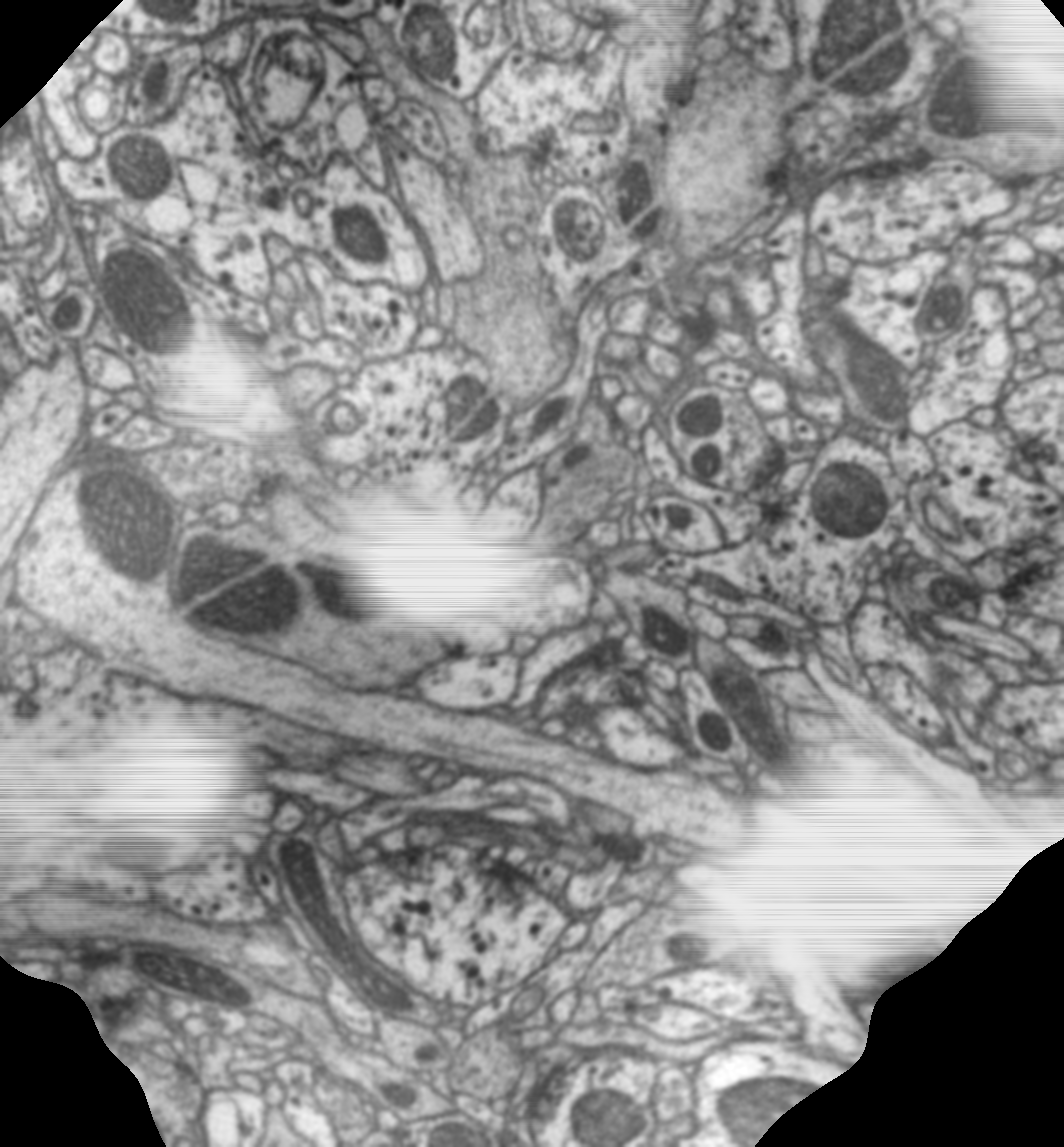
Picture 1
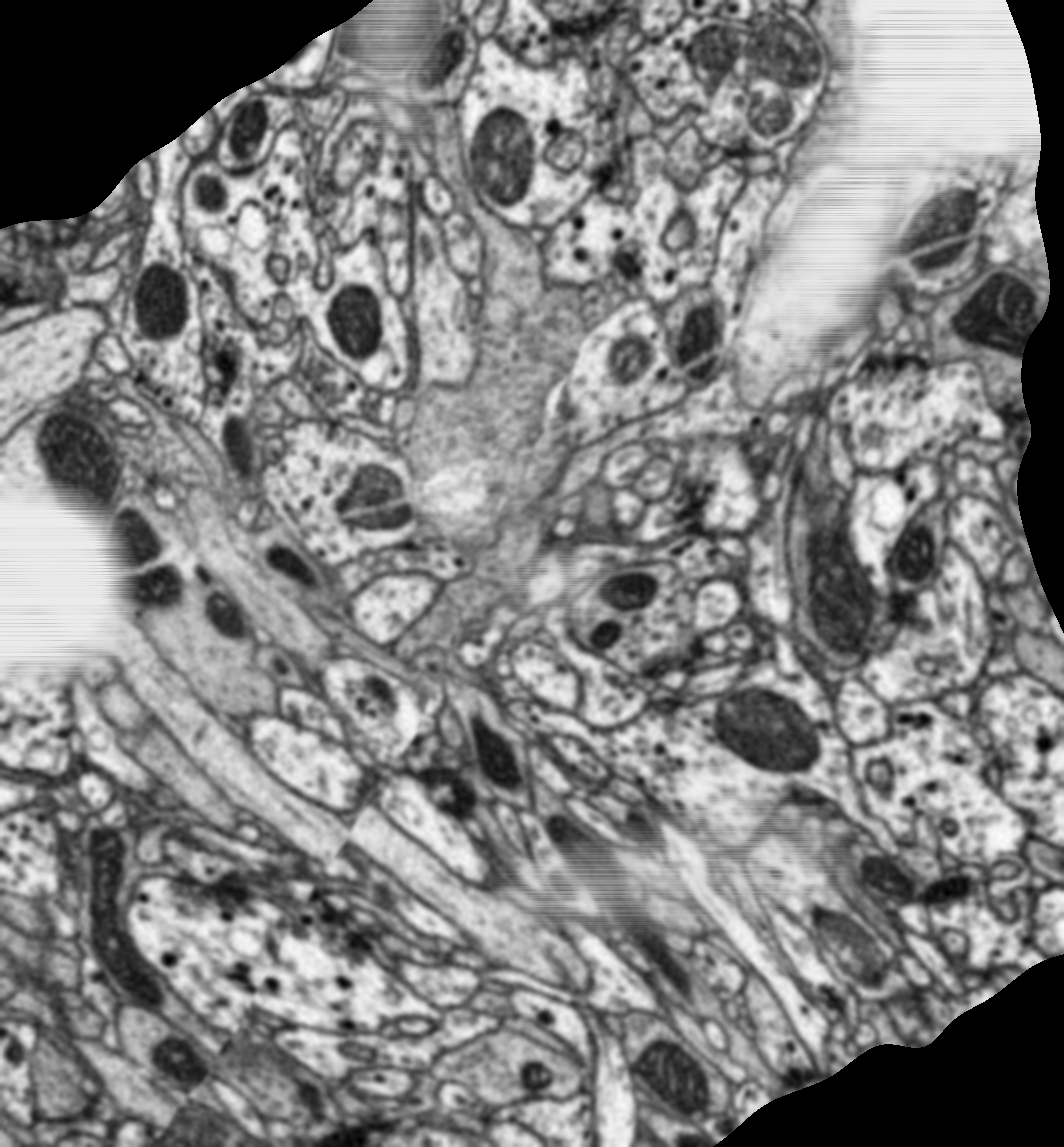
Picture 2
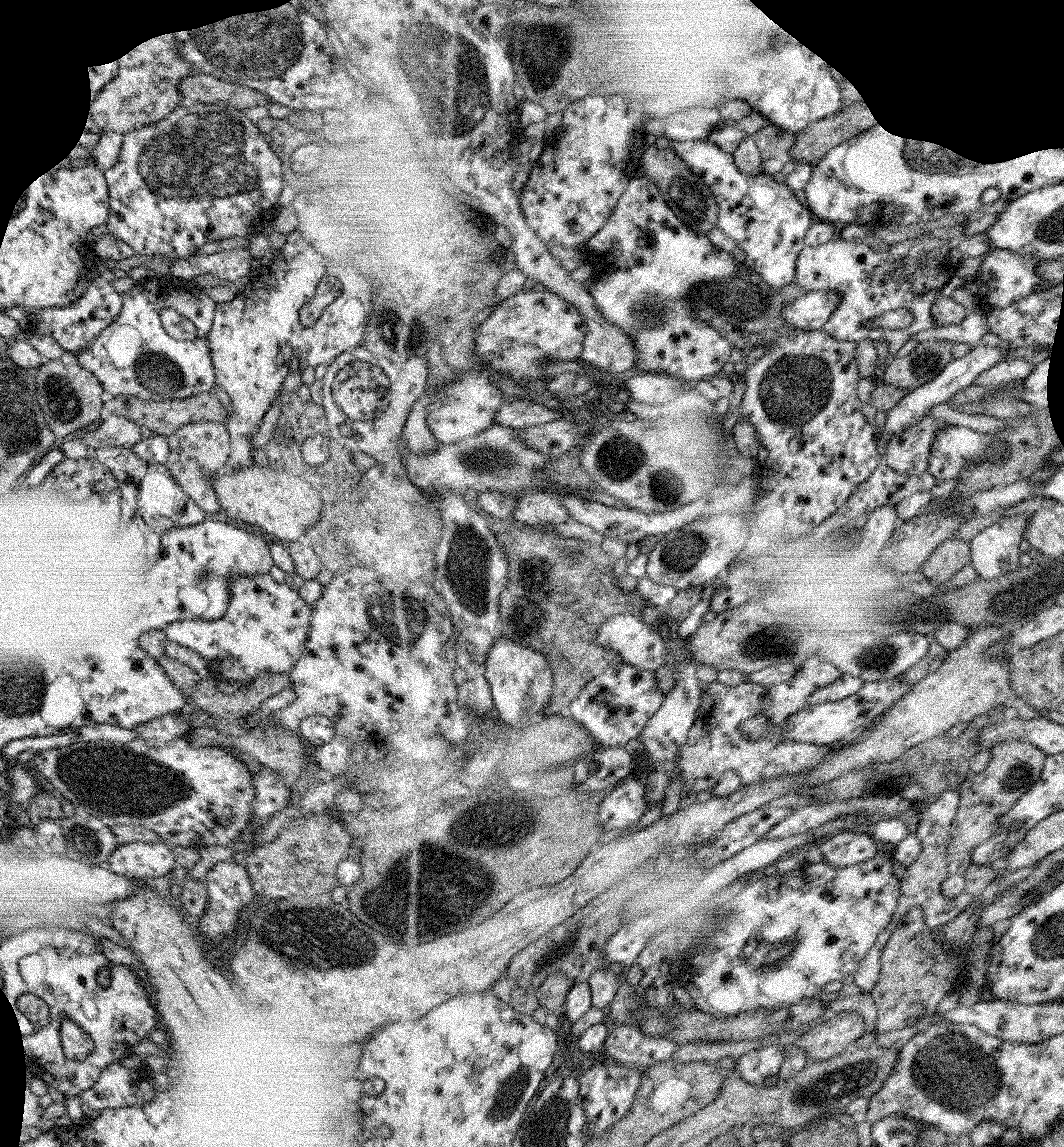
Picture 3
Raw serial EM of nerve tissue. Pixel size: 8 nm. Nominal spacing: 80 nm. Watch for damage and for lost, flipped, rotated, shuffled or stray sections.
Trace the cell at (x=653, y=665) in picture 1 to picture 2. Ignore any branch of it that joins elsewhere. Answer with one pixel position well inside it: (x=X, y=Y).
(x=507, y=819)

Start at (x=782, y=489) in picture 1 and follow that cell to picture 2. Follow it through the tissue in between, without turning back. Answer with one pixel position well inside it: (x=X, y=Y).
(x=710, y=682)

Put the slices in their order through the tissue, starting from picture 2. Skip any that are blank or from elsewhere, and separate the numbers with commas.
2, 1, 3

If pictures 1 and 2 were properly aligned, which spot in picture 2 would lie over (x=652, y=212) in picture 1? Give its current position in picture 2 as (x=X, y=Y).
(x=711, y=359)

